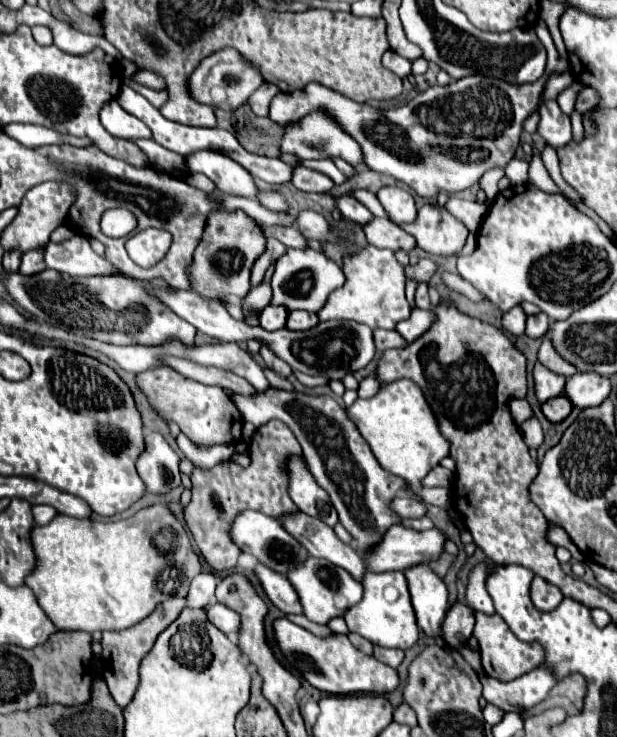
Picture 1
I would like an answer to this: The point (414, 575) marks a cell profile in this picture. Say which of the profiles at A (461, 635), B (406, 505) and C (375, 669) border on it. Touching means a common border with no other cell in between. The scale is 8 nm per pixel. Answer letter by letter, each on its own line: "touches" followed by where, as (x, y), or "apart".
A: touches (443, 621)
B: apart
C: apart

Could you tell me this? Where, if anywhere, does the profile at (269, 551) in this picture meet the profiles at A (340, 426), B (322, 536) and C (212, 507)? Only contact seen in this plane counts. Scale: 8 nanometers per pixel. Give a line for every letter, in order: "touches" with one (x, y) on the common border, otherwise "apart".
A: apart
B: touches (293, 537)
C: touches (238, 514)

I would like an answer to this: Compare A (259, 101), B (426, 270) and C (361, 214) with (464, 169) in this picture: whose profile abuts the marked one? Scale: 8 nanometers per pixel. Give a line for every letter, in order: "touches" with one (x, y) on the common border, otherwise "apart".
A: touches (270, 102)
B: apart
C: apart

